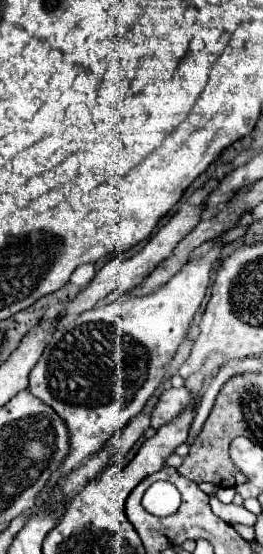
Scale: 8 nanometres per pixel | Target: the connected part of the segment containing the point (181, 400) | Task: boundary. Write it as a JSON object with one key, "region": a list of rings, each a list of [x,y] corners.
{"region":[[[167,387],[165,391],[161,391],[157,405],[151,411],[151,427],[153,429],[163,427],[167,421],[177,417],[191,401],[193,401],[193,395],[185,387],[179,387],[179,389]]]}

